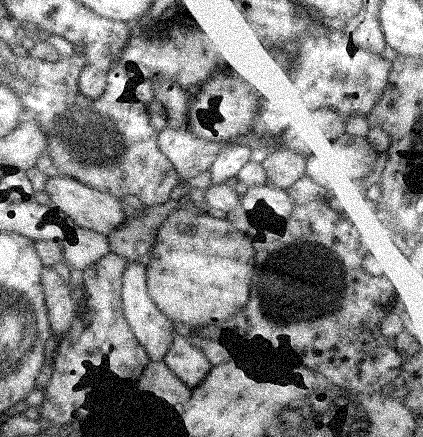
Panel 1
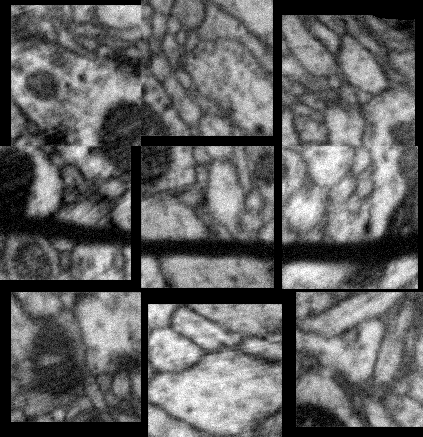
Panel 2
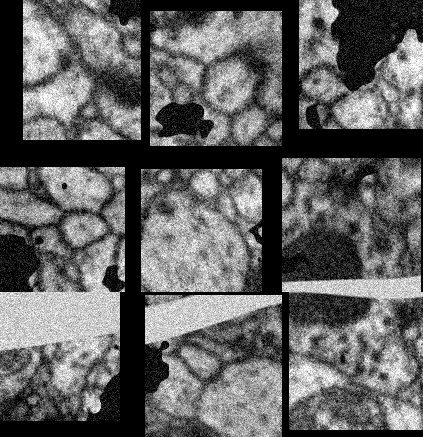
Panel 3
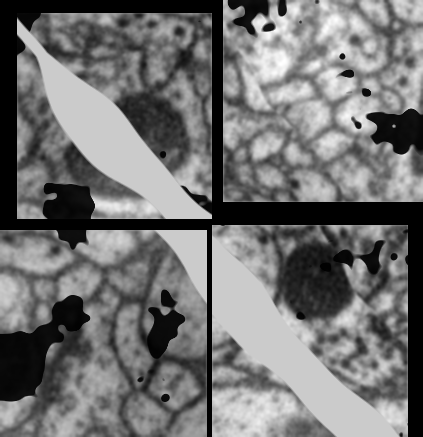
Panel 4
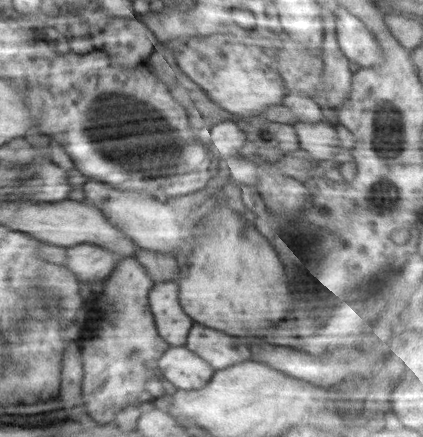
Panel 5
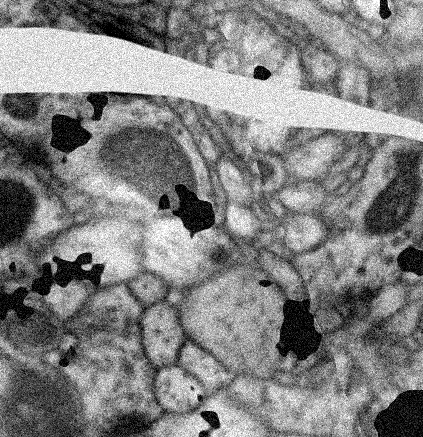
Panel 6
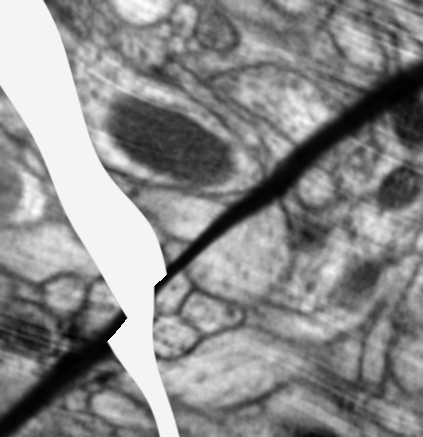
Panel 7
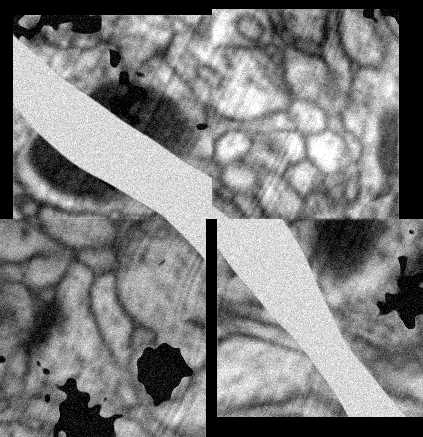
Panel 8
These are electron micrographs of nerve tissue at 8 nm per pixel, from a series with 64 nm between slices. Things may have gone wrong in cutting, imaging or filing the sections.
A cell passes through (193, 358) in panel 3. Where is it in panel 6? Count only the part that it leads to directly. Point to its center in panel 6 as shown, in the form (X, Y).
(194, 358)

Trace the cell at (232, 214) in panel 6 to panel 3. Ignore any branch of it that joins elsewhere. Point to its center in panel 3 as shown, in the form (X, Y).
(248, 125)

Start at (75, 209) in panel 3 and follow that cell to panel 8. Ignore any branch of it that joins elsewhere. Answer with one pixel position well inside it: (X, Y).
(77, 227)

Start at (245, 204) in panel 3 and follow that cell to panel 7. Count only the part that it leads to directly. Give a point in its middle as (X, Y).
(312, 186)

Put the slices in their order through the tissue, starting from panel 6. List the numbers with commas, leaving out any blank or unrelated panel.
6, 2, 7, 5, 8, 4, 1, 3

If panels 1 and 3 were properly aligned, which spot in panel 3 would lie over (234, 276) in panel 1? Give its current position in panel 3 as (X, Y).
(230, 275)

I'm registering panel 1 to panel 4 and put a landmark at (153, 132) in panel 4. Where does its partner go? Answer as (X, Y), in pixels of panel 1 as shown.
(95, 136)

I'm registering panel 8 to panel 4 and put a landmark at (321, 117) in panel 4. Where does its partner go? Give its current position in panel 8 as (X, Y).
(296, 147)

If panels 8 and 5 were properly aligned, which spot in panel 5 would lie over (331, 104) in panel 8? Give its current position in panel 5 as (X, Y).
(326, 100)

